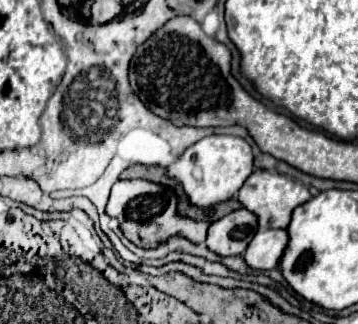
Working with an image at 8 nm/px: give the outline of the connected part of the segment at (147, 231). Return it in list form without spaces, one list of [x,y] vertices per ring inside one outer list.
[[[119,180],[113,188],[111,188],[111,196],[107,202],[107,214],[111,218],[117,218],[121,224],[123,234],[137,246],[143,248],[155,248],[161,240],[179,234],[189,238],[195,244],[203,244],[207,238],[207,228],[209,222],[205,220],[193,220],[187,216],[179,216],[177,214],[177,204],[179,198],[175,194],[173,188],[167,188],[163,184],[157,182],[149,182],[149,180]]]

